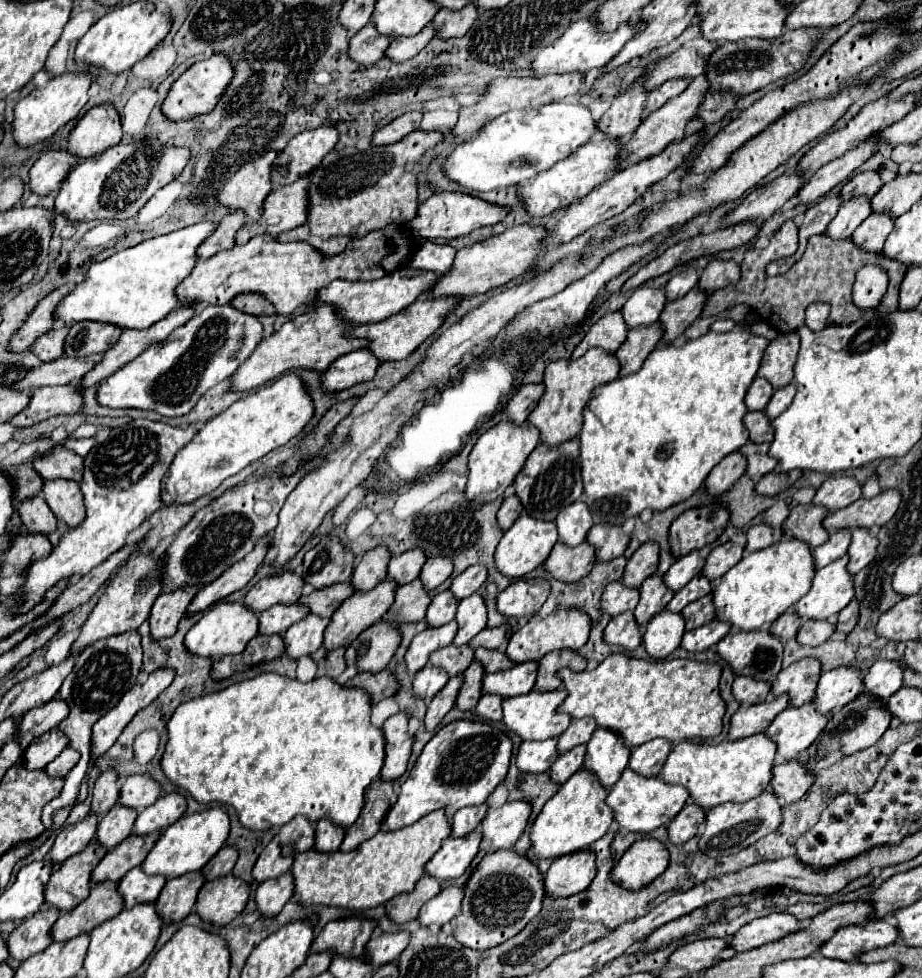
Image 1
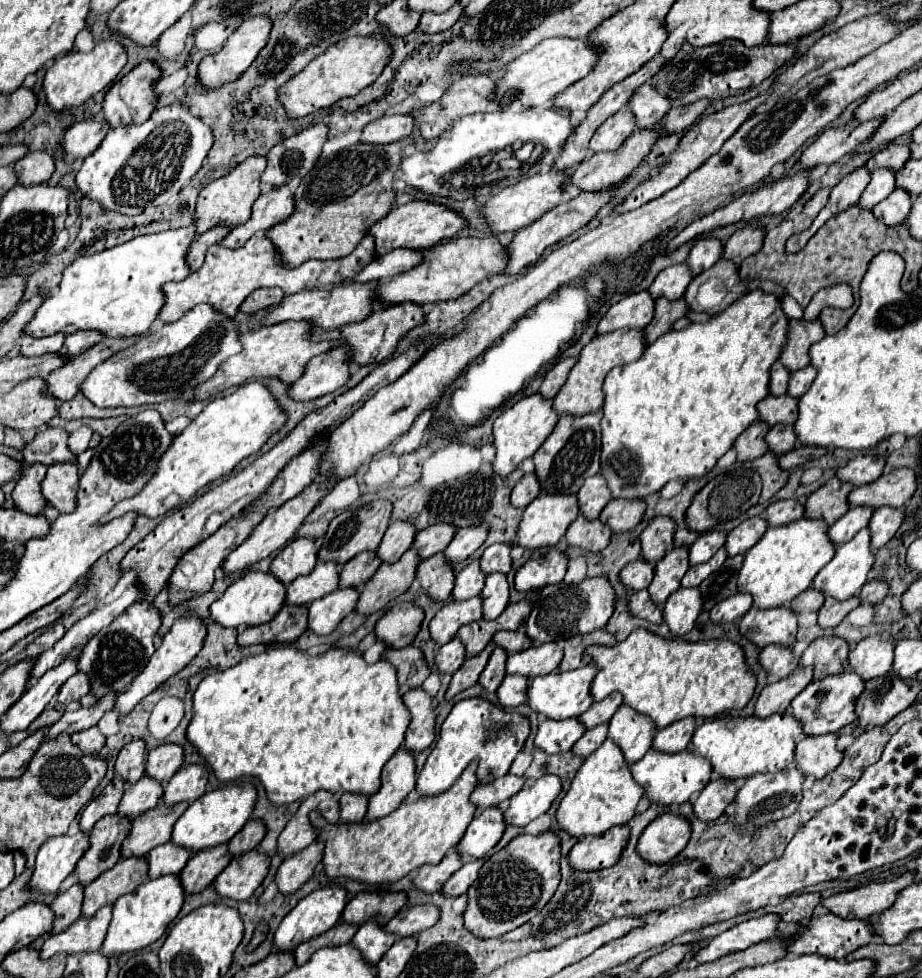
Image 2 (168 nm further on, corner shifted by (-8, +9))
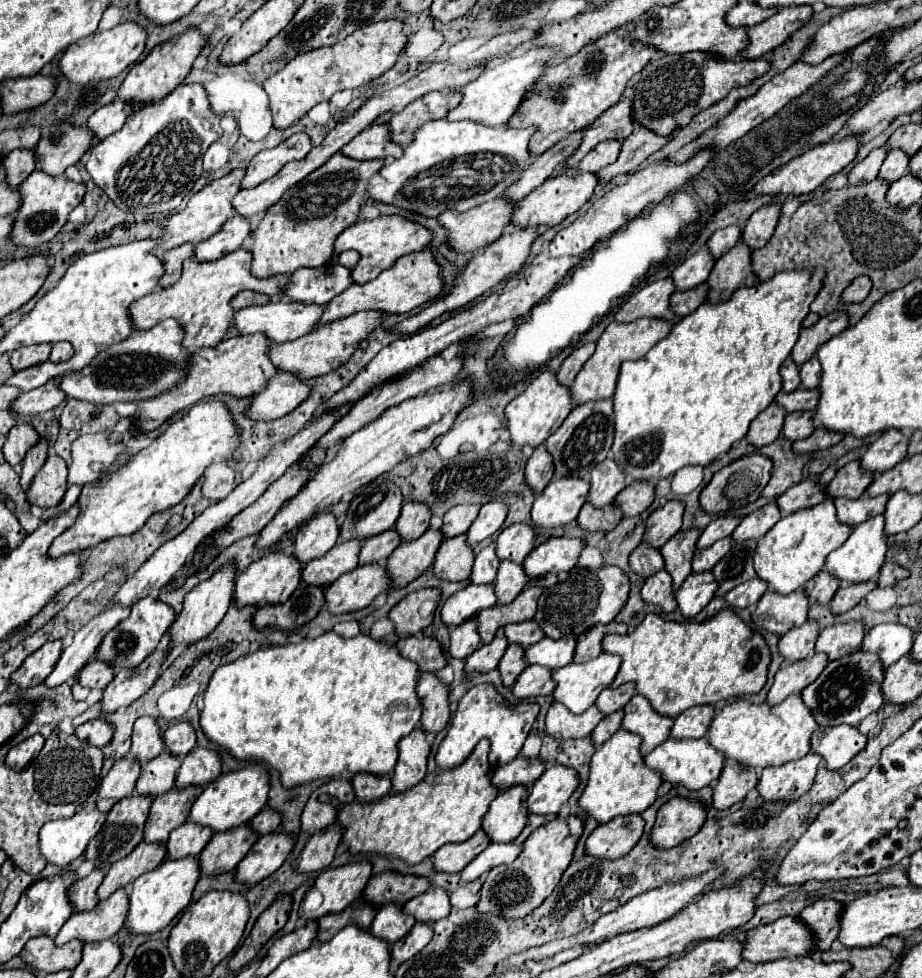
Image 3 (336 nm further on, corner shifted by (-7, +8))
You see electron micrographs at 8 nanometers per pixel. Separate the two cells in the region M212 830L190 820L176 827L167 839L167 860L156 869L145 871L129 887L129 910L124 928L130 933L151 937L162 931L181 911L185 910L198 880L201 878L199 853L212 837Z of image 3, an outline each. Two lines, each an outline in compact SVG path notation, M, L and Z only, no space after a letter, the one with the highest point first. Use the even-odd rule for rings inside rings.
M190 820L176 827L167 839L167 859L197 856L212 837L212 830Z
M198 856L167 859L156 869L145 871L129 887L129 910L124 928L130 933L144 935L146 938L161 932L190 904L192 892L201 876Z

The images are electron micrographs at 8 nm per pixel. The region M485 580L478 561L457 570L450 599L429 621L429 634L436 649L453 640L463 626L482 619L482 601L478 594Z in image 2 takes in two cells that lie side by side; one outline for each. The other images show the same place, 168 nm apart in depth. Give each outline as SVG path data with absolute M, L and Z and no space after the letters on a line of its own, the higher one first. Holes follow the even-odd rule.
M472 561L465 568L457 570L450 601L464 602L478 596L485 585L486 575L481 573L478 561Z
M479 595L464 602L448 600L429 621L431 641L438 649L453 640L460 628L479 619L482 619L482 601Z

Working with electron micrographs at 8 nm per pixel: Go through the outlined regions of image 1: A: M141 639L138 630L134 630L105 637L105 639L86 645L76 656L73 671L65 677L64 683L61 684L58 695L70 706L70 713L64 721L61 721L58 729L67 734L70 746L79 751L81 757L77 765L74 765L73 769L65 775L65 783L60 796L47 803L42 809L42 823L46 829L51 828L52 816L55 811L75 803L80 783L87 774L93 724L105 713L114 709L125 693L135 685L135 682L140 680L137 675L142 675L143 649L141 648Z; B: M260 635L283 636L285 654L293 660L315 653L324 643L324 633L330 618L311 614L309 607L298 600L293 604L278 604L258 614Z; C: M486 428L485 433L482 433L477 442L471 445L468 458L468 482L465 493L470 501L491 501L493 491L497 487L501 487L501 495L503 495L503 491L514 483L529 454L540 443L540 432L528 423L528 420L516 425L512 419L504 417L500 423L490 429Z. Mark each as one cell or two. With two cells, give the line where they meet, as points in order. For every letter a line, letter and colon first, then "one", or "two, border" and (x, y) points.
A: one
B: two, border (309, 611), (295, 622), (281, 634)
C: one

